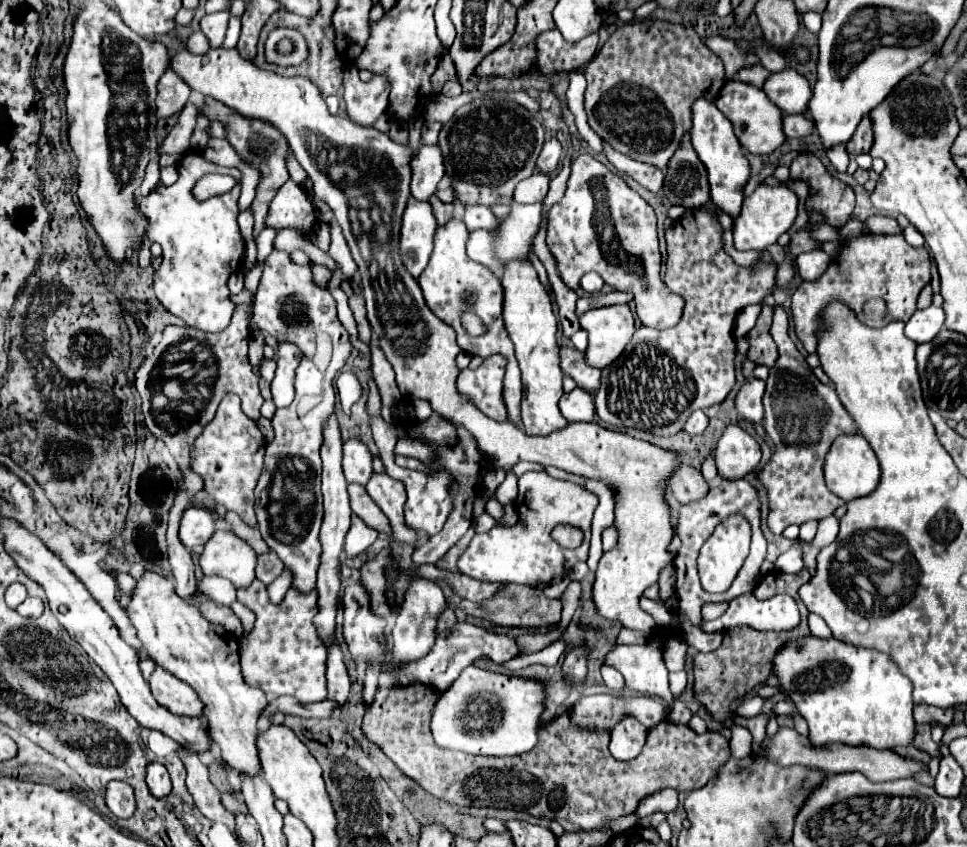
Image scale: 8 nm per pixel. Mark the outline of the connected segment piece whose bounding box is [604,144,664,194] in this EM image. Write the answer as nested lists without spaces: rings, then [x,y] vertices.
[[[604,144],[606,148],[606,158],[614,164],[616,170],[628,174],[630,178],[634,178],[638,184],[642,184],[644,188],[648,188],[650,192],[658,194],[662,190],[662,180],[664,180],[664,174],[650,166],[650,164],[638,164],[636,160],[630,160],[628,156],[622,156],[620,152],[614,152],[608,144]]]

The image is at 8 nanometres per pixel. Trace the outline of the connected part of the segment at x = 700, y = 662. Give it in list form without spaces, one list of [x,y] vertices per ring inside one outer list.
[[[802,618],[802,624],[794,632],[786,634],[762,634],[754,632],[752,628],[730,628],[724,632],[724,640],[718,650],[708,654],[696,654],[694,656],[694,698],[706,706],[706,710],[712,714],[712,718],[720,724],[726,722],[726,718],[734,718],[736,714],[730,714],[730,702],[736,698],[744,698],[748,692],[752,692],[756,686],[764,684],[774,674],[774,658],[776,654],[790,642],[800,642],[810,636],[808,620]]]

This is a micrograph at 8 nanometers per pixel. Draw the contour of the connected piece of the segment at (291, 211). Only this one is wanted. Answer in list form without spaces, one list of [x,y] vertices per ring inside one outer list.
[[[288,180],[270,202],[266,216],[266,226],[274,230],[292,228],[304,232],[304,224],[310,224],[310,230],[316,226],[316,212],[310,196],[292,180]]]

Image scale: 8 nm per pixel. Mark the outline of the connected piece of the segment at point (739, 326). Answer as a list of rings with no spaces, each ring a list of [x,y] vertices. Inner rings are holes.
[[[760,304],[750,306],[750,308],[744,308],[744,310],[740,312],[740,316],[738,316],[738,320],[736,320],[736,328],[734,328],[736,340],[746,338],[746,334],[750,332],[750,328],[754,328],[758,314],[760,314]]]

